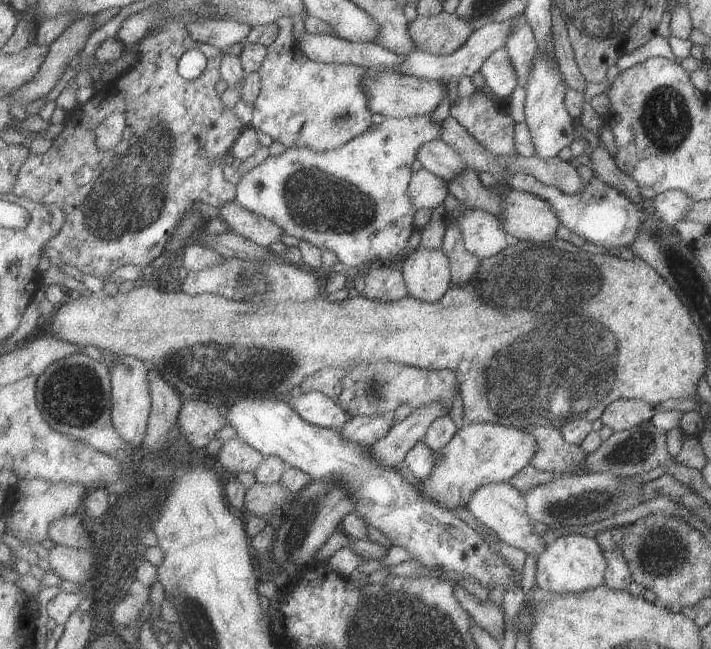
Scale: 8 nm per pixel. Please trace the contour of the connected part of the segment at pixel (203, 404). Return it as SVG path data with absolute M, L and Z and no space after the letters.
M188 400L180 415L181 427L188 442L199 450L210 446L220 430L226 428L228 418L220 406L206 400Z

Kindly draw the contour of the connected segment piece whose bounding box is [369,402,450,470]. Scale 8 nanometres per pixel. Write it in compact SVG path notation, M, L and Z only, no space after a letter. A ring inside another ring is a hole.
M434 402L430 406L413 410L407 419L392 428L386 438L369 448L370 454L374 454L374 458L378 458L378 462L382 462L386 468L400 468L405 464L408 453L427 439L432 424L448 414L450 408L444 402Z

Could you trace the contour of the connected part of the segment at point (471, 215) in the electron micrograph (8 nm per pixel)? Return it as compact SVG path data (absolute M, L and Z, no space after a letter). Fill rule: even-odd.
M486 209L463 211L460 226L464 230L468 250L483 259L500 254L511 240L501 219Z

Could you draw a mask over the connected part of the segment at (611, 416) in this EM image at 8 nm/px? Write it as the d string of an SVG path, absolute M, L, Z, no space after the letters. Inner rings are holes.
M620 399L611 402L602 413L601 420L603 426L608 426L613 432L623 431L633 426L638 426L642 422L648 422L655 415L653 405L638 399Z

